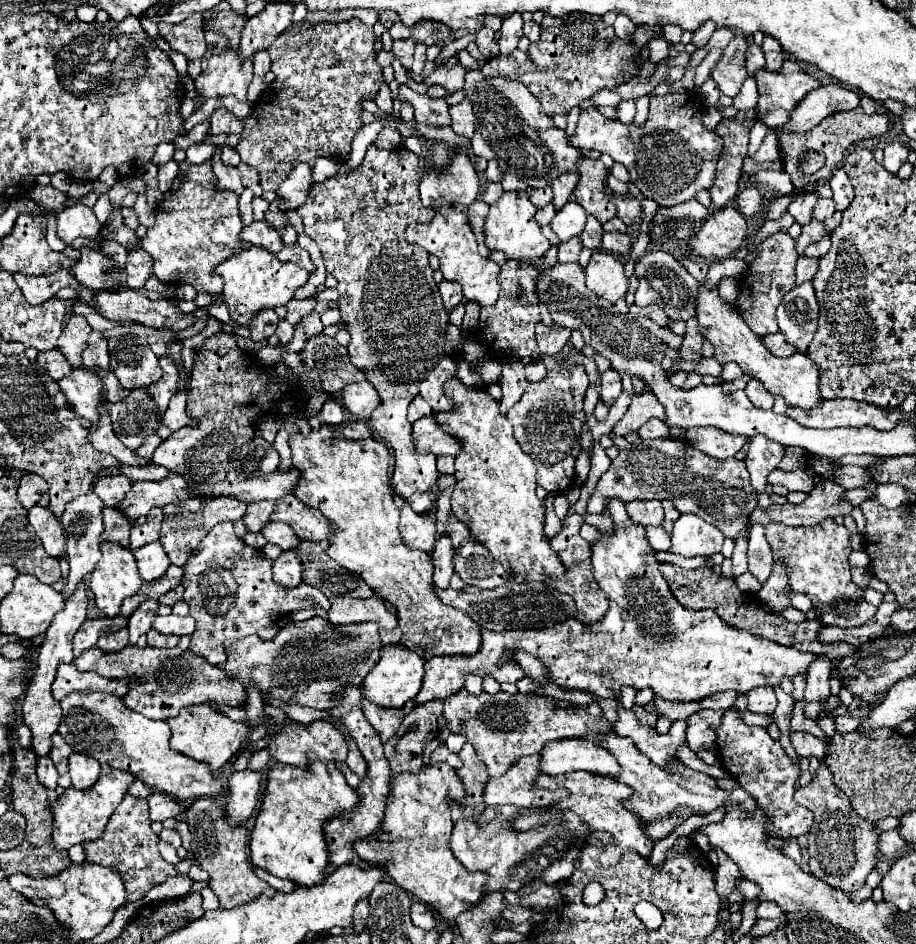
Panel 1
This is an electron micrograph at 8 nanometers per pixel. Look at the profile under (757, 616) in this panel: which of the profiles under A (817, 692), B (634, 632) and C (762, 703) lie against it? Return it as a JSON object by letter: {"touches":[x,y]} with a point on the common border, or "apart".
{"A":{"touches":[826,654]},"B":{"touches":[724,621]},"C":"apart"}

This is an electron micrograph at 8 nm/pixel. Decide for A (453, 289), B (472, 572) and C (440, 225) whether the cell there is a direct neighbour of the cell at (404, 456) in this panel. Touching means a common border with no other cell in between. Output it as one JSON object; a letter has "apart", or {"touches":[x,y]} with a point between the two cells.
{"A":{"touches":[442,300]},"B":"apart","C":{"touches":[420,223]}}

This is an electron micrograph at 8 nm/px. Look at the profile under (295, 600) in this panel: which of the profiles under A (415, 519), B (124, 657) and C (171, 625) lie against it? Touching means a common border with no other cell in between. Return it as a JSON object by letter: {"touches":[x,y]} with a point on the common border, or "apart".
{"A":"apart","B":{"touches":[203,657]},"C":{"touches":[194,622]}}

